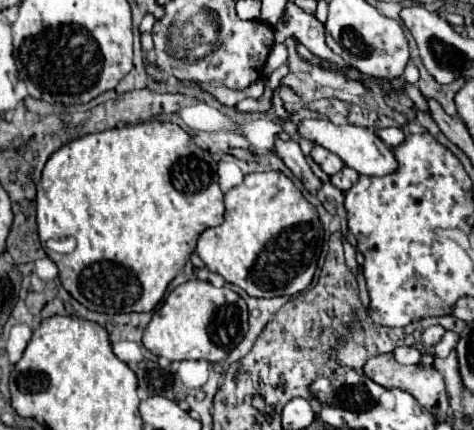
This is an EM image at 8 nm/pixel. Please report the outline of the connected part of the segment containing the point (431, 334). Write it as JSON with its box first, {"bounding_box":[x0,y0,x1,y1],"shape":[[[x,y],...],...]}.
{"bounding_box":[421,325,445,347],"shape":[[[439,325],[427,327],[427,329],[423,331],[421,343],[423,343],[423,345],[427,345],[427,347],[433,347],[433,345],[443,337],[443,333],[445,333],[445,329],[443,329],[443,327],[439,327]]]}

